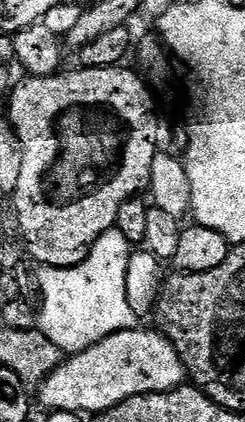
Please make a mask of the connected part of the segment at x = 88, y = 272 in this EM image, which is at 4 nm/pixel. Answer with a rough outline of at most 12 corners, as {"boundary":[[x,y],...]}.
{"boundary":[[113,230],[41,267],[39,331],[65,353],[137,327]]}

